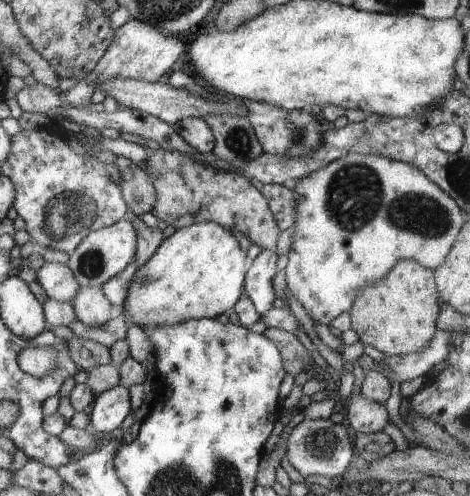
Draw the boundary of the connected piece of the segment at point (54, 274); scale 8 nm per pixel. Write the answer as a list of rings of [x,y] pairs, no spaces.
[[[46,263],[37,270],[36,281],[46,291],[48,297],[60,302],[71,302],[80,290],[72,270],[67,264]]]

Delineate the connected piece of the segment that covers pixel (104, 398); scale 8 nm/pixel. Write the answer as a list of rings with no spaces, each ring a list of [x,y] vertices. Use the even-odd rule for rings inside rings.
[[[120,384],[101,392],[93,398],[88,410],[90,429],[109,433],[120,428],[128,414],[133,413],[129,390]]]

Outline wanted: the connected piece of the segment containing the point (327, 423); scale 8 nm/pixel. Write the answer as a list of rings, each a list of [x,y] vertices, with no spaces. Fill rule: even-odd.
[[[329,418],[304,419],[289,434],[285,447],[288,462],[308,480],[319,477],[342,478],[354,458],[348,430],[342,423],[333,423]]]

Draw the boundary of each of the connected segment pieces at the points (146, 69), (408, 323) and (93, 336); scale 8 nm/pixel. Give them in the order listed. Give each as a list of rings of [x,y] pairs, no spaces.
[[[130,18],[115,30],[110,46],[106,49],[98,64],[76,85],[64,94],[65,102],[72,106],[88,106],[92,103],[95,85],[108,79],[122,78],[139,81],[160,81],[166,79],[174,62],[180,54],[186,51],[184,43],[176,35],[166,34],[158,28],[153,28],[145,22]]]
[[[410,259],[399,260],[377,283],[364,287],[352,308],[351,328],[363,344],[376,348],[387,356],[422,352],[434,338],[440,296],[433,270]]]
[[[117,310],[114,317],[100,326],[84,324],[80,319],[67,324],[74,336],[90,339],[110,348],[115,342],[127,338],[129,325],[121,310]]]

